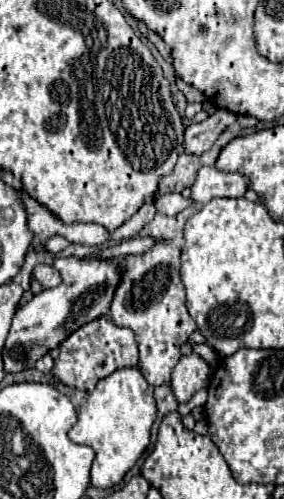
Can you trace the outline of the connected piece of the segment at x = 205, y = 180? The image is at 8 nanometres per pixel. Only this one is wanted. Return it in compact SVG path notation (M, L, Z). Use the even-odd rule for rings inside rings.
M209 165L199 169L197 181L191 187L191 199L207 205L215 197L243 197L247 189L249 181L241 173L223 173L215 165Z

